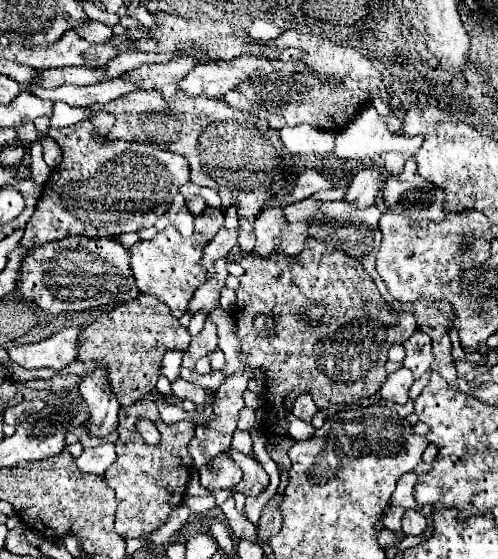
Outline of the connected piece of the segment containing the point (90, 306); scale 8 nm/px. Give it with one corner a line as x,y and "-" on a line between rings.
68,236
30,250
22,260
20,278
16,280
16,300
58,316
64,312
84,312
96,322
94,312
104,312
118,304
130,302
140,294
130,270
130,250
114,238

